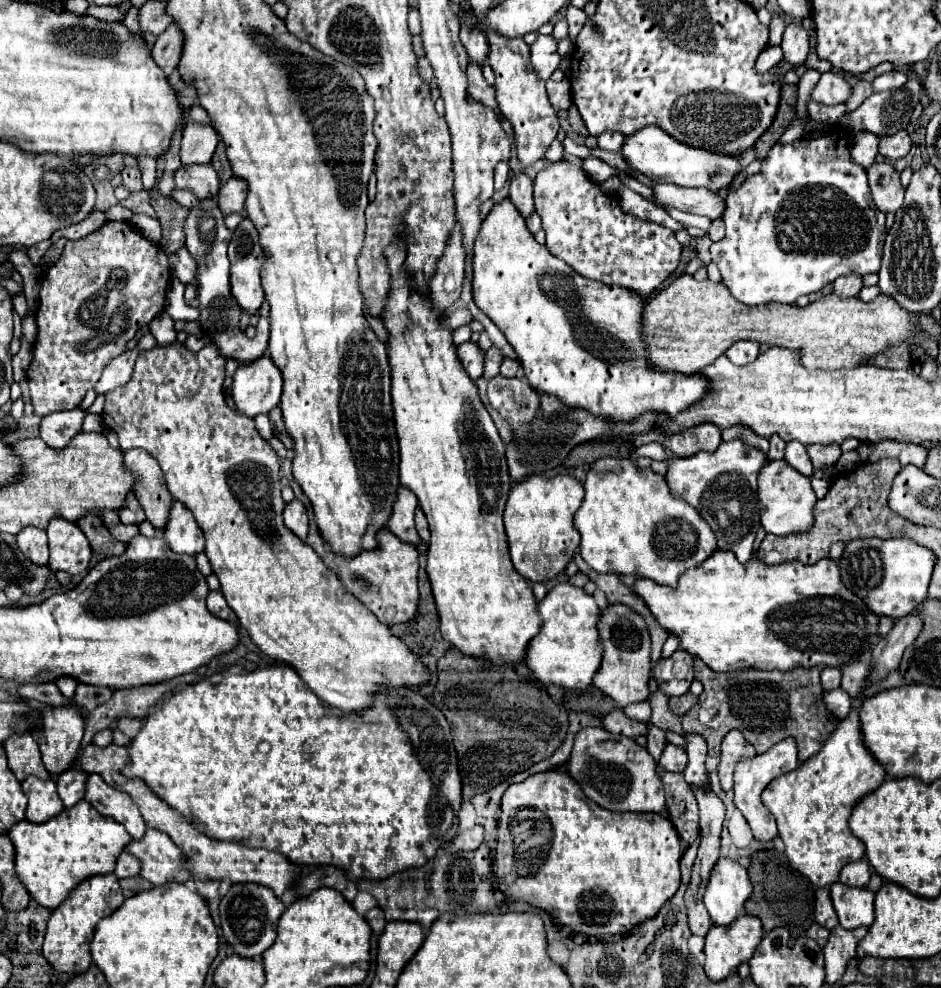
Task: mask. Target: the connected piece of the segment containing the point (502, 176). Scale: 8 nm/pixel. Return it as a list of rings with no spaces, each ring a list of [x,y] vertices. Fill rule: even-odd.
[[[500,162],[496,166],[496,172],[494,172],[494,184],[496,184],[496,190],[500,190],[504,184],[506,184],[506,178],[508,178],[508,164],[506,162]]]

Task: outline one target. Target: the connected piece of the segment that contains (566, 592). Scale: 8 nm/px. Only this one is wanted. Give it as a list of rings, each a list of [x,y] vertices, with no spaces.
[[[560,582],[544,600],[538,602],[538,616],[542,618],[540,632],[530,640],[524,656],[524,664],[532,678],[542,686],[560,686],[566,690],[584,690],[594,672],[600,666],[600,644],[596,632],[598,606],[584,588],[576,588],[570,582]]]

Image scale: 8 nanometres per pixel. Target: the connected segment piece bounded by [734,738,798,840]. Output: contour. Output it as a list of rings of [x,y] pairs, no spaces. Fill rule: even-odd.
[[[784,738],[778,744],[774,744],[768,752],[756,754],[754,758],[748,758],[748,760],[740,760],[736,764],[736,770],[734,770],[734,804],[744,814],[744,818],[748,820],[756,840],[770,840],[778,834],[774,816],[768,812],[768,808],[760,800],[762,790],[770,784],[772,778],[786,774],[786,772],[794,770],[796,766],[798,766],[798,750],[796,750],[796,740],[792,740],[792,738]]]

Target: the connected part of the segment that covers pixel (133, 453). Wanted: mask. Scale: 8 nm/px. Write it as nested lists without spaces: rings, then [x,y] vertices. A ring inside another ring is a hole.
[[[126,450],[124,452],[124,466],[128,472],[134,472],[134,494],[140,506],[146,512],[146,518],[152,522],[154,528],[164,528],[168,520],[168,510],[172,504],[172,494],[164,484],[164,476],[156,458],[148,456],[144,450]]]

